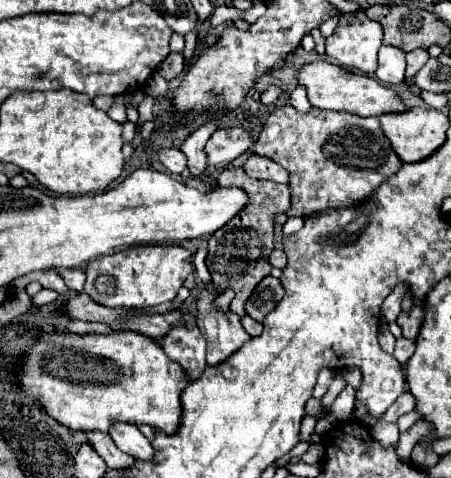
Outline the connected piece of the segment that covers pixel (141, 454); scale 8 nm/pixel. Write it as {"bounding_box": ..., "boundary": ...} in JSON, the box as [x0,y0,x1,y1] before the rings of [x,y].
{"bounding_box":[108,422,154,460],"boundary":[[[116,422],[116,424],[112,424],[112,428],[110,428],[108,434],[110,434],[110,438],[114,440],[114,444],[122,452],[130,454],[136,460],[148,460],[154,454],[154,448],[148,442],[148,438],[144,438],[142,432],[136,426],[132,426],[132,424]]]}

